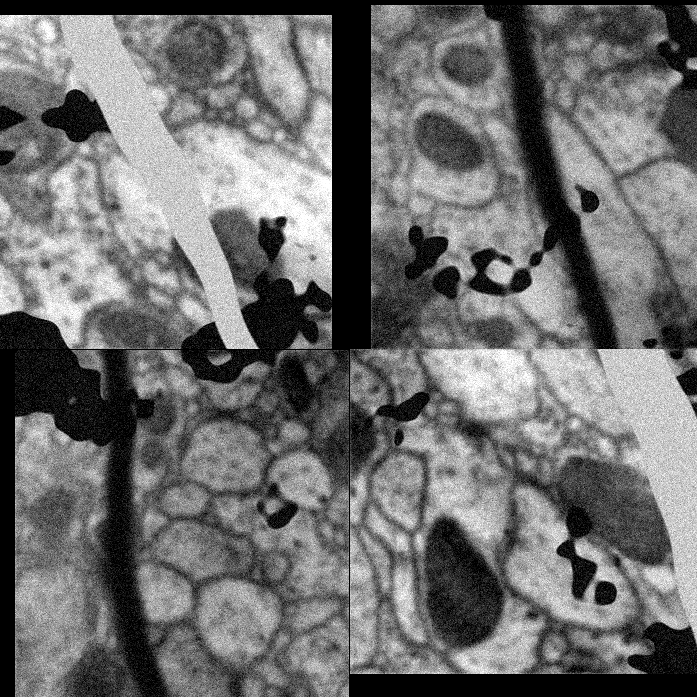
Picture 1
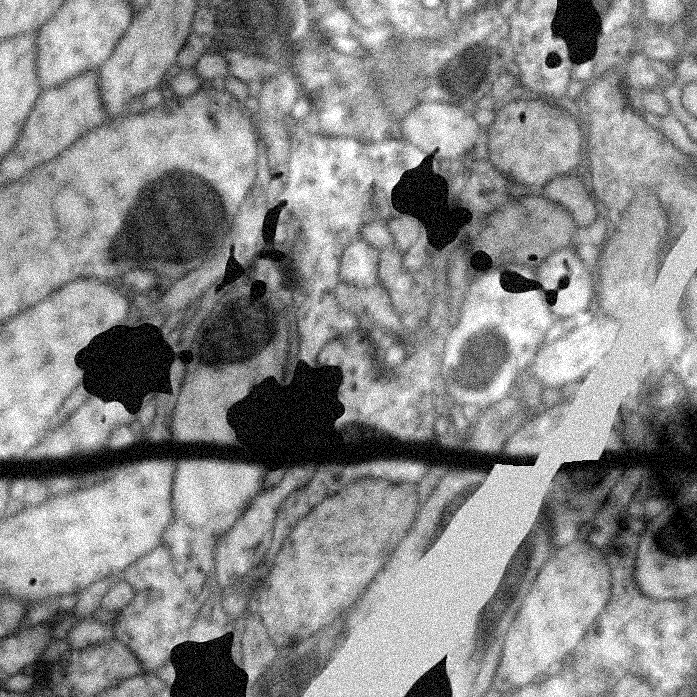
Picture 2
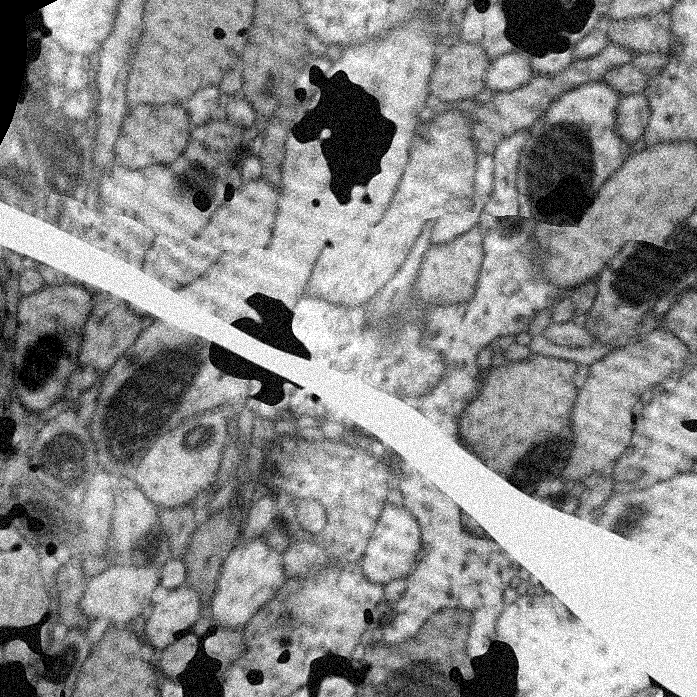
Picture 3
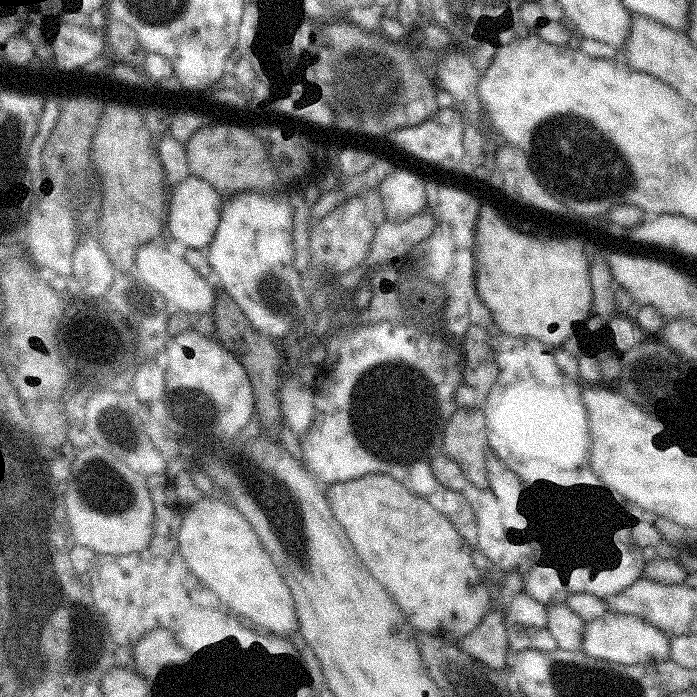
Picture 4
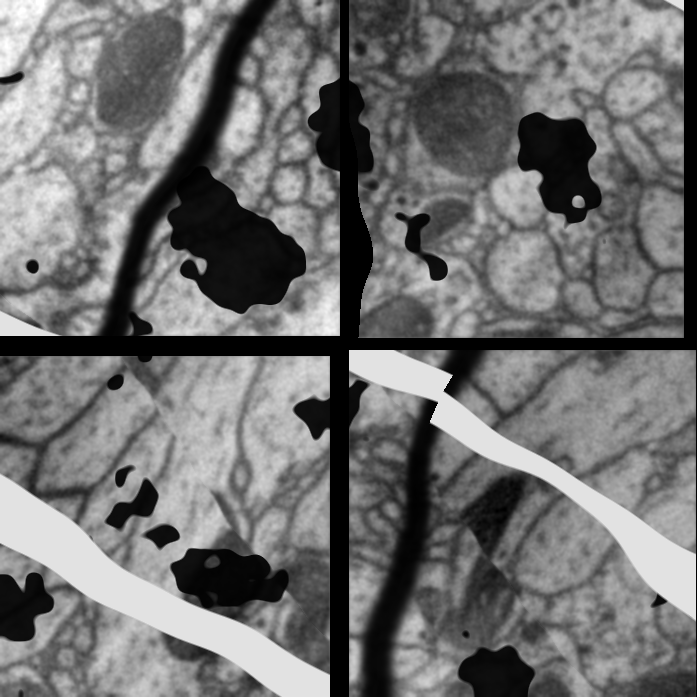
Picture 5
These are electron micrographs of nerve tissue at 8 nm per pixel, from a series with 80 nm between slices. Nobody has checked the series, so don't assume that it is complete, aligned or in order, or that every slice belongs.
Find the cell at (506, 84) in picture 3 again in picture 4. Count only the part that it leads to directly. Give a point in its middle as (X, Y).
(528, 612)

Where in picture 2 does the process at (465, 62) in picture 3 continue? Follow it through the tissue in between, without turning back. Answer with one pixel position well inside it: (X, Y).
(259, 653)

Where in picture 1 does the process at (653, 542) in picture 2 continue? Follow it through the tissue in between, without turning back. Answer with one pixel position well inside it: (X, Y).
(453, 165)

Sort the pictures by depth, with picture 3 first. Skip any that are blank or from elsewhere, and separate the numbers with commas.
3, 1, 5, 4, 2

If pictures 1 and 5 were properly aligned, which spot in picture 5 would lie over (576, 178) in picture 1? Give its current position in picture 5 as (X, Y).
(496, 473)

